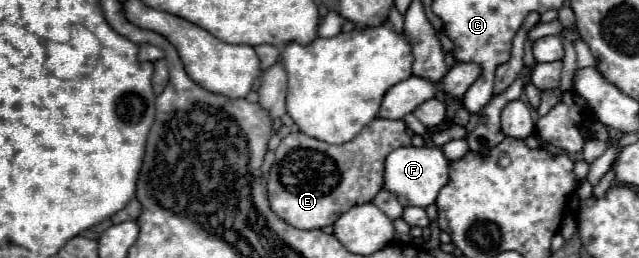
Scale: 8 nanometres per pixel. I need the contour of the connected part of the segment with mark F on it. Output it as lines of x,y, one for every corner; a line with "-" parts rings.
397,148
393,150
387,160
385,160
385,174
383,174
383,188
387,192
393,192
397,200
401,200
403,208
407,206
419,206
427,208
435,204
435,198
439,190
447,184
449,180
449,160
443,156
441,148

